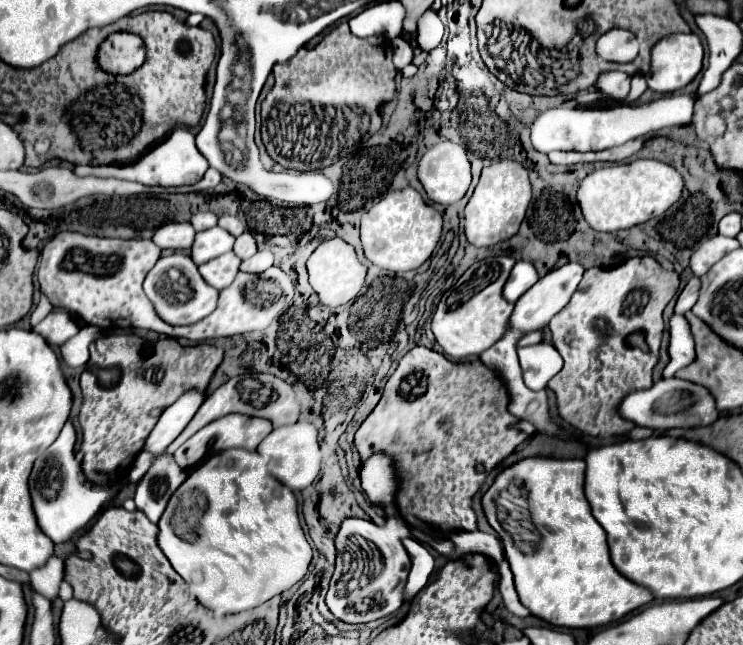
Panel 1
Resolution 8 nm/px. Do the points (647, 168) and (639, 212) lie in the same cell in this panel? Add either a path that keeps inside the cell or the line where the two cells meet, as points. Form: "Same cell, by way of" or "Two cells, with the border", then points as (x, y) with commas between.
Same cell, by way of (644, 190)

